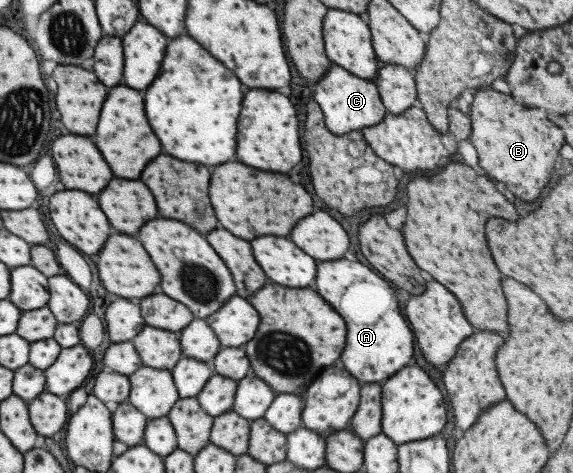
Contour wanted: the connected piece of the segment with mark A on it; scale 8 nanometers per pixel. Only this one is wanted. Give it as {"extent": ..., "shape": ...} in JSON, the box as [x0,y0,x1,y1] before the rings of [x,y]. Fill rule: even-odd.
{"extent":[314,261,413,383],"shape":[[[324,261],[316,265],[316,279],[314,279],[316,293],[336,309],[336,313],[344,319],[346,323],[346,345],[344,351],[340,353],[340,361],[344,363],[344,369],[360,381],[366,383],[378,383],[406,367],[406,363],[412,363],[413,334],[410,330],[403,313],[398,309],[398,303],[394,299],[393,287],[390,287],[386,281],[382,281],[376,273],[372,273],[368,267],[356,263],[356,261]]]}

